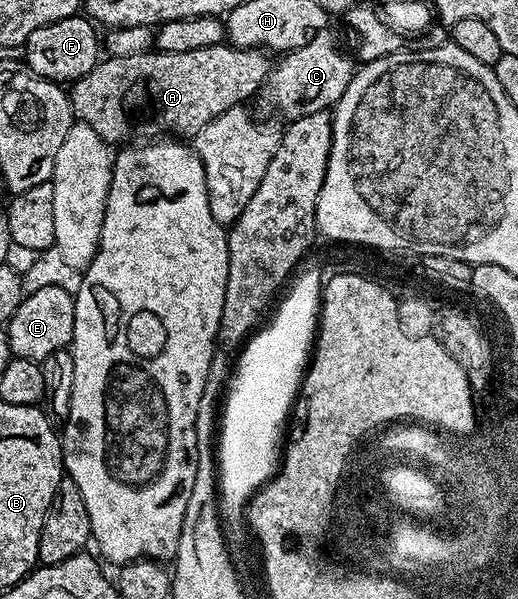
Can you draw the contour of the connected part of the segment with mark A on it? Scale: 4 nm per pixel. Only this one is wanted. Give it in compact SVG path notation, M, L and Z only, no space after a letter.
M228 42L203 50L183 50L183 54L146 50L130 56L109 56L97 63L86 76L72 81L68 89L69 101L74 117L91 126L91 130L95 130L95 134L110 146L121 146L126 141L145 142L162 134L176 133L181 138L192 138L207 126L207 122L211 122L211 118L219 118L219 114L252 101L260 93L262 84L269 77L271 60L268 58L262 49L235 48Z

